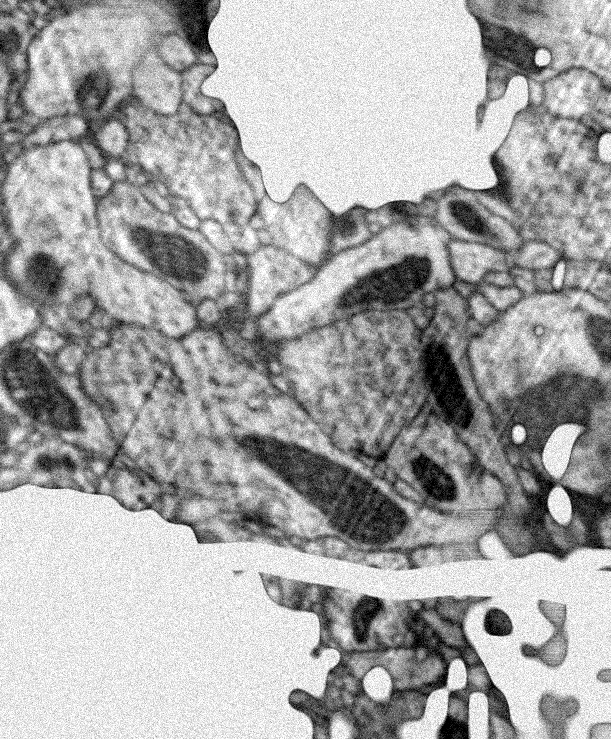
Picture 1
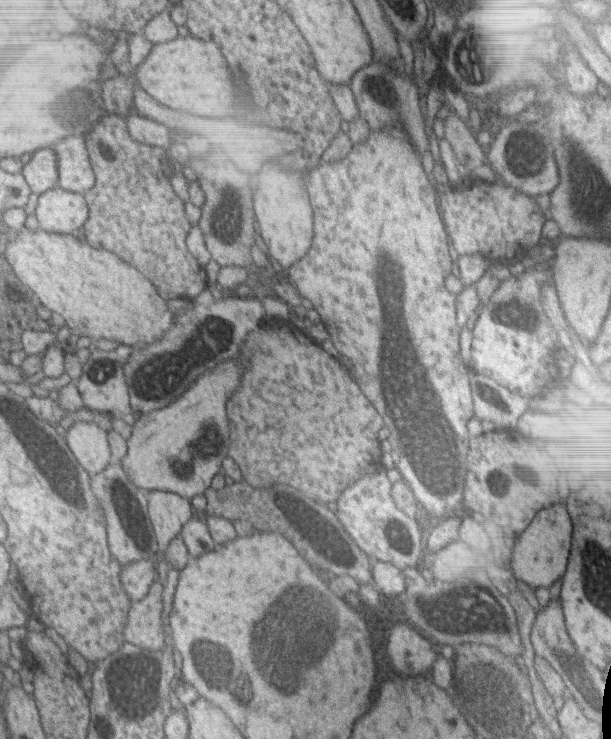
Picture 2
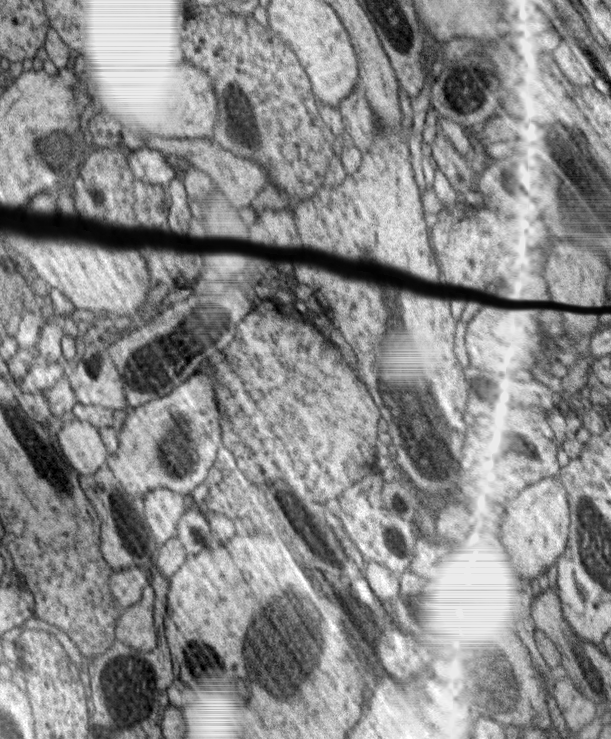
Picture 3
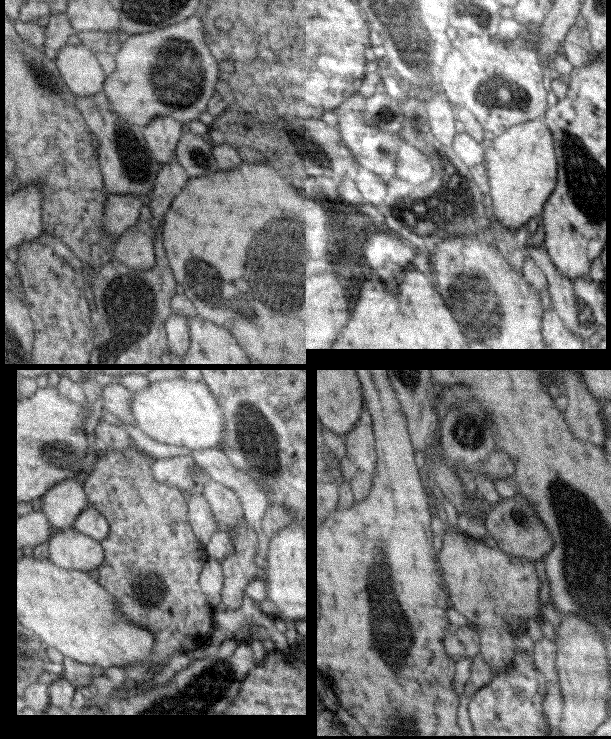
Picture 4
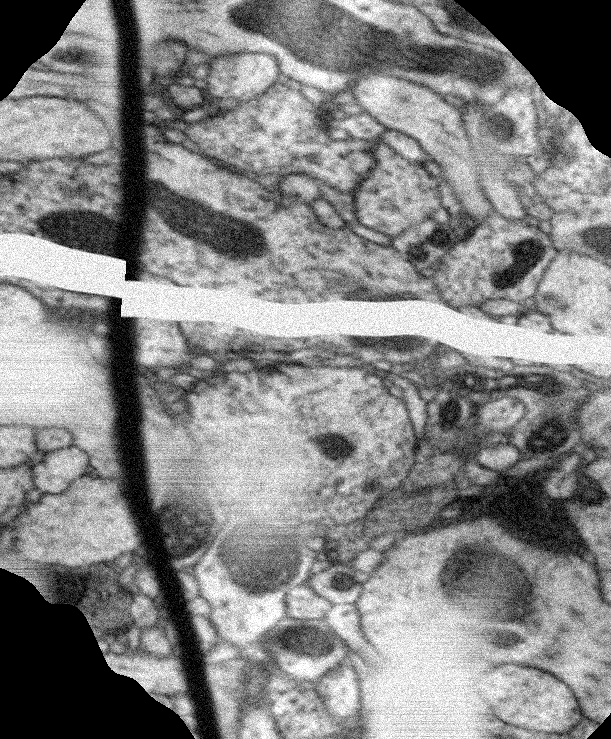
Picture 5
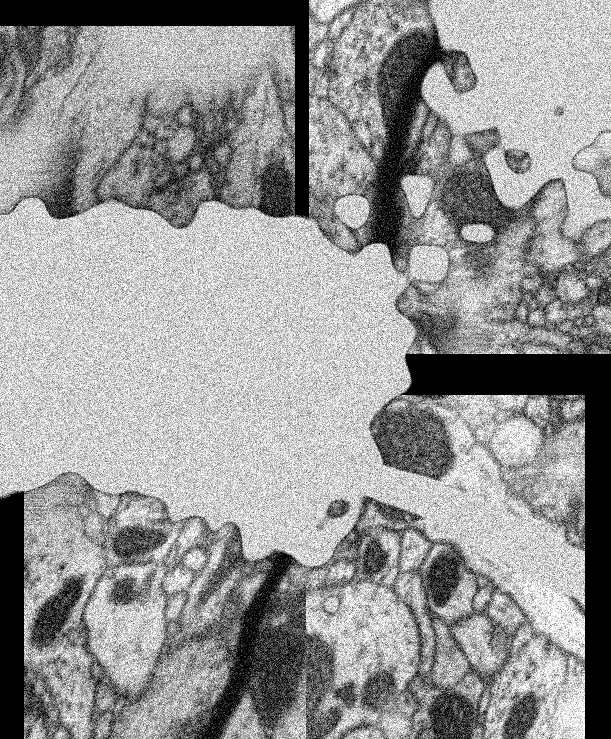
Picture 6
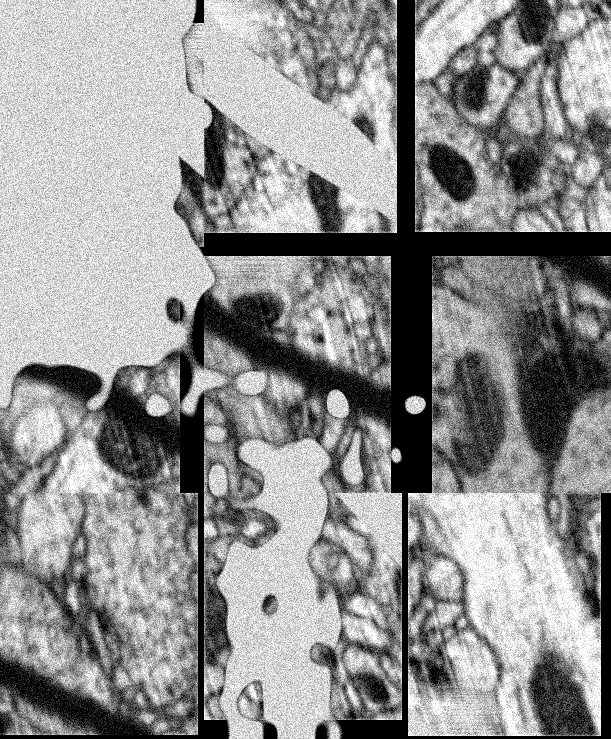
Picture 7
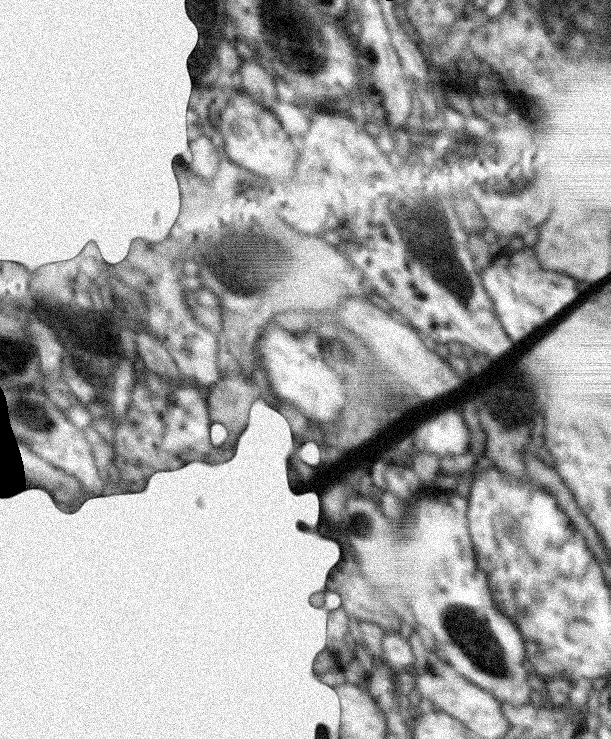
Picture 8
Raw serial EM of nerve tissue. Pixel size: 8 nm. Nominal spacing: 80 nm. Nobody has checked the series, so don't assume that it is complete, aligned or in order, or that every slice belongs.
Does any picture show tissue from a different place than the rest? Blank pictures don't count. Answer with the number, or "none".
8

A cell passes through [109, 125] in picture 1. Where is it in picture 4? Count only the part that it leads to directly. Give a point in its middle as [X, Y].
[172, 471]

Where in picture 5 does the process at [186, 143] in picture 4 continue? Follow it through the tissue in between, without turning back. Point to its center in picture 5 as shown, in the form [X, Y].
[340, 583]

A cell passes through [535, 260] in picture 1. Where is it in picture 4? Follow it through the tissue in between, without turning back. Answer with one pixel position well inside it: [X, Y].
[122, 212]

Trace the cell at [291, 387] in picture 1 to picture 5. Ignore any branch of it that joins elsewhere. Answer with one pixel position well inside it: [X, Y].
[336, 443]

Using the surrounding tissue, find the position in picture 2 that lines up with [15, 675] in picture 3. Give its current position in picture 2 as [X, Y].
[15, 672]

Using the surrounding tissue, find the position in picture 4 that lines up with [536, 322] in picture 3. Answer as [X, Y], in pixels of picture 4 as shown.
[549, 715]

